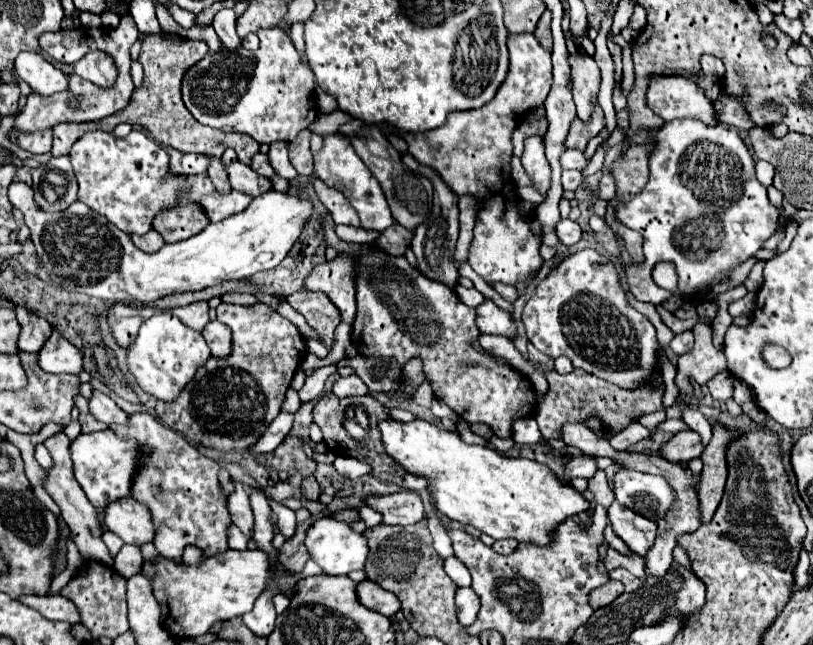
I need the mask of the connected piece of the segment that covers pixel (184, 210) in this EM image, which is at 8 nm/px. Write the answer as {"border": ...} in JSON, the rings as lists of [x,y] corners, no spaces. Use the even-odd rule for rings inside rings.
{"border":[[[178,204],[176,208],[164,210],[154,218],[154,230],[164,238],[166,244],[186,240],[202,232],[208,224],[206,214],[196,204]]]}

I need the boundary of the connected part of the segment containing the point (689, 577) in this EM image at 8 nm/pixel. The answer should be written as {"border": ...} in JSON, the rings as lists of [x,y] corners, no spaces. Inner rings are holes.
{"border":[[[672,562],[672,570],[680,570],[684,582],[682,582],[682,590],[678,590],[676,596],[676,606],[680,612],[684,614],[692,614],[696,610],[700,610],[706,602],[706,592],[704,592],[704,582],[698,580],[694,576],[692,570],[688,570],[686,566]]]}

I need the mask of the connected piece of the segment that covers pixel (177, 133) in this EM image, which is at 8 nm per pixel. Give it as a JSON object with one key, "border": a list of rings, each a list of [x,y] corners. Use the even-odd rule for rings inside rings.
{"border":[[[146,34],[146,38],[142,40],[142,52],[140,52],[140,64],[144,66],[144,84],[134,90],[126,110],[112,114],[110,118],[104,118],[102,122],[86,122],[86,124],[58,124],[54,126],[54,144],[52,144],[52,156],[64,156],[68,154],[70,146],[86,132],[92,130],[104,130],[104,132],[112,132],[116,128],[116,124],[120,122],[128,122],[128,124],[140,124],[144,126],[152,138],[164,146],[172,146],[176,150],[183,153],[204,154],[211,156],[214,160],[220,160],[222,152],[226,148],[234,148],[238,154],[238,160],[248,164],[250,158],[254,154],[258,154],[260,144],[254,142],[250,136],[236,132],[226,133],[216,130],[202,124],[198,124],[194,120],[194,116],[186,110],[182,96],[180,96],[180,80],[184,76],[184,72],[196,64],[198,60],[202,60],[206,54],[206,44],[202,40],[188,40],[182,38],[178,40],[170,40],[164,38],[160,34]]]}

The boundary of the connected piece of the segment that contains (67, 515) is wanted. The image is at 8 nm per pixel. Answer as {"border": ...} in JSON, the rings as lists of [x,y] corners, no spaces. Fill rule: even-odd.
{"border":[[[64,432],[55,434],[52,438],[45,440],[44,445],[48,449],[48,452],[50,452],[52,460],[54,460],[54,466],[52,466],[52,470],[46,474],[44,486],[46,486],[46,490],[50,492],[50,496],[54,498],[54,502],[60,506],[62,518],[64,518],[66,524],[70,526],[72,540],[74,540],[74,544],[78,546],[80,556],[82,556],[86,562],[90,562],[90,558],[98,558],[98,562],[108,562],[108,566],[112,566],[112,564],[114,564],[114,558],[112,558],[112,554],[108,552],[106,544],[102,542],[102,532],[104,532],[104,528],[102,528],[102,522],[100,522],[100,518],[98,518],[98,512],[96,512],[96,508],[88,502],[86,494],[80,490],[80,486],[78,486],[78,482],[76,482],[76,478],[74,478],[74,474],[72,474],[70,442],[72,442],[72,440],[70,440]]]}

